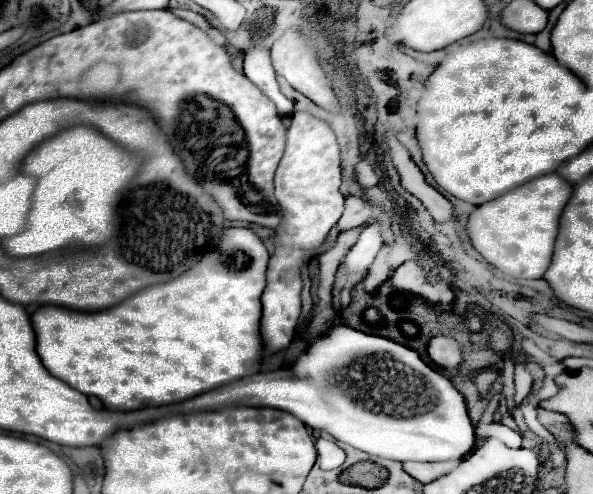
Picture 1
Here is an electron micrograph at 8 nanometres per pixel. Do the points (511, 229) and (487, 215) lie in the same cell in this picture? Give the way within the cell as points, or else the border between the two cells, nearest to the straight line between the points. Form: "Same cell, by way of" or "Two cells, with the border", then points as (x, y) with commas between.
Same cell, by way of (497, 228)

